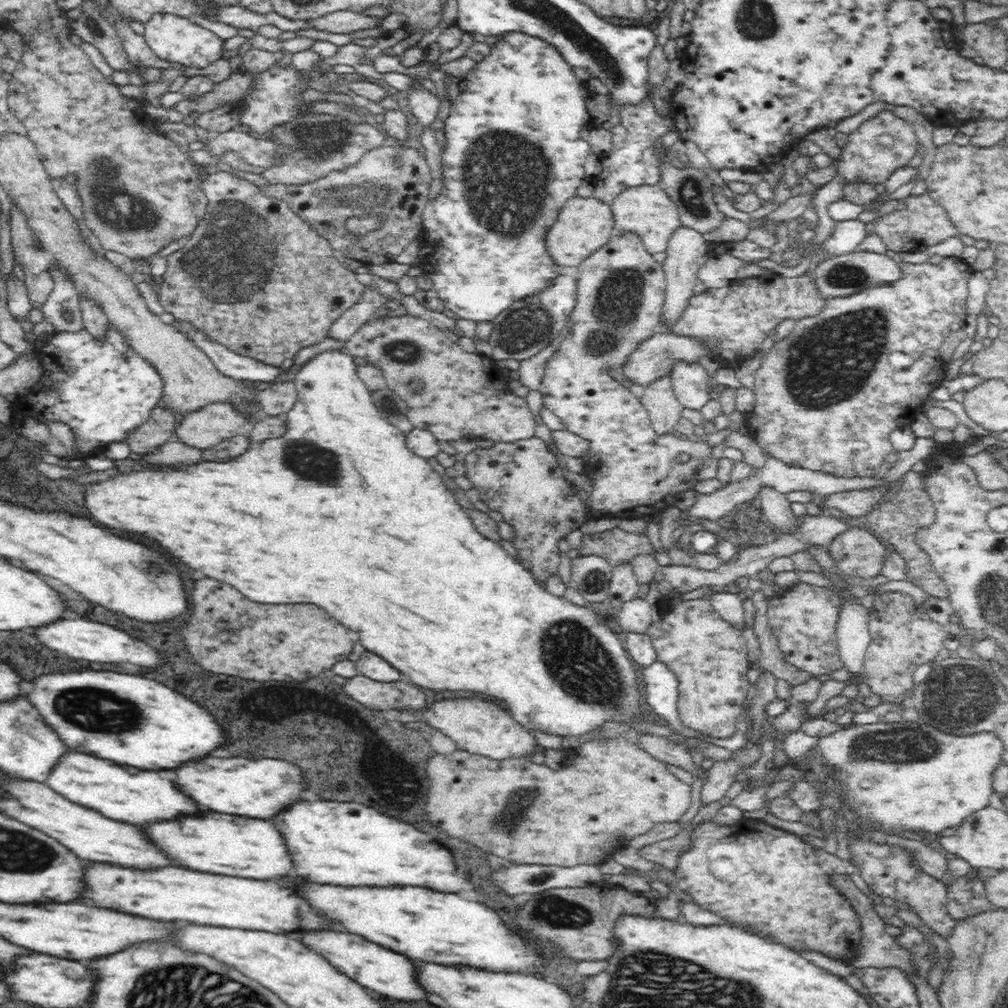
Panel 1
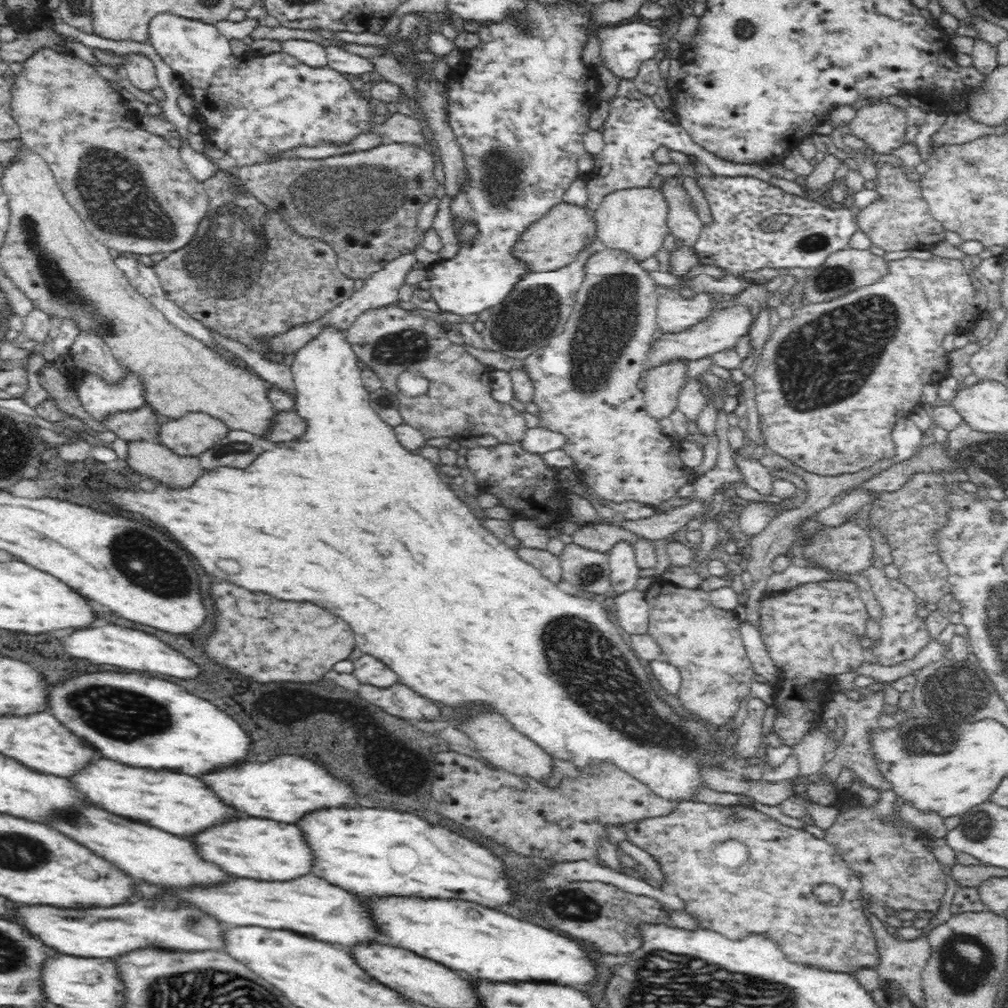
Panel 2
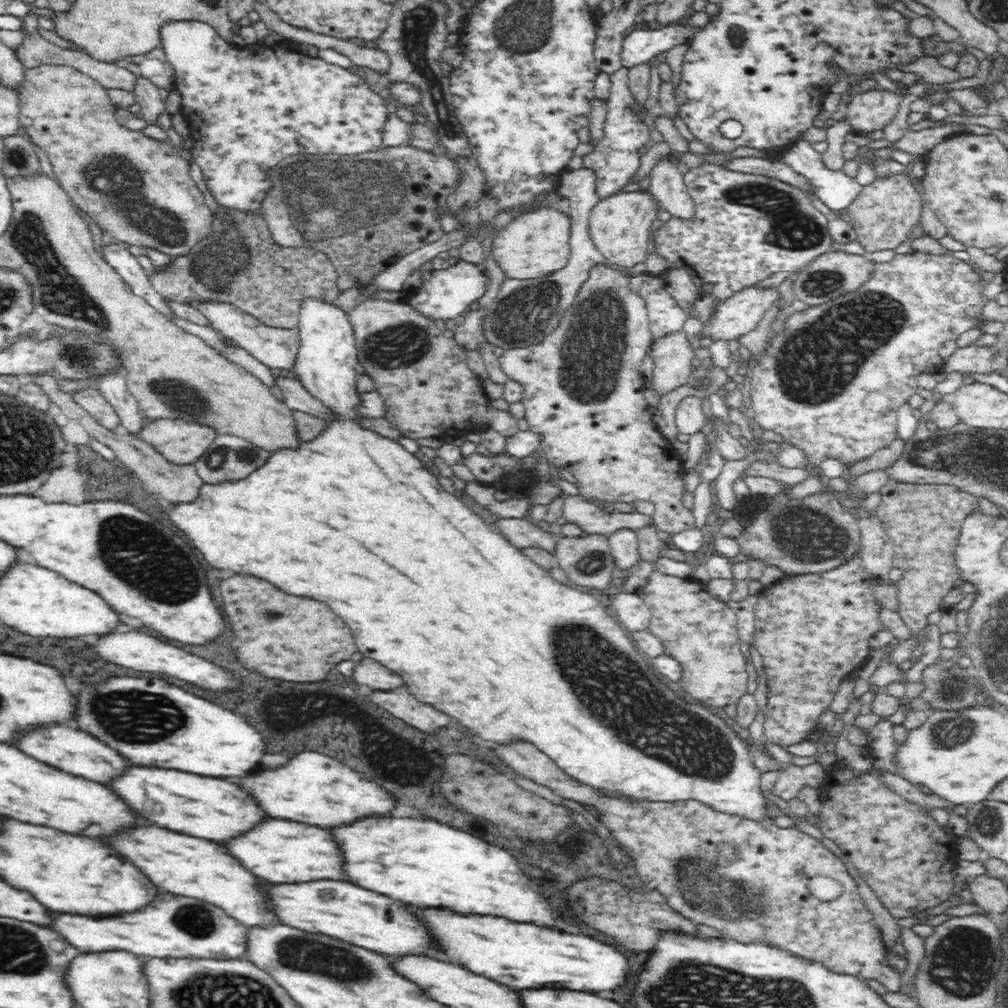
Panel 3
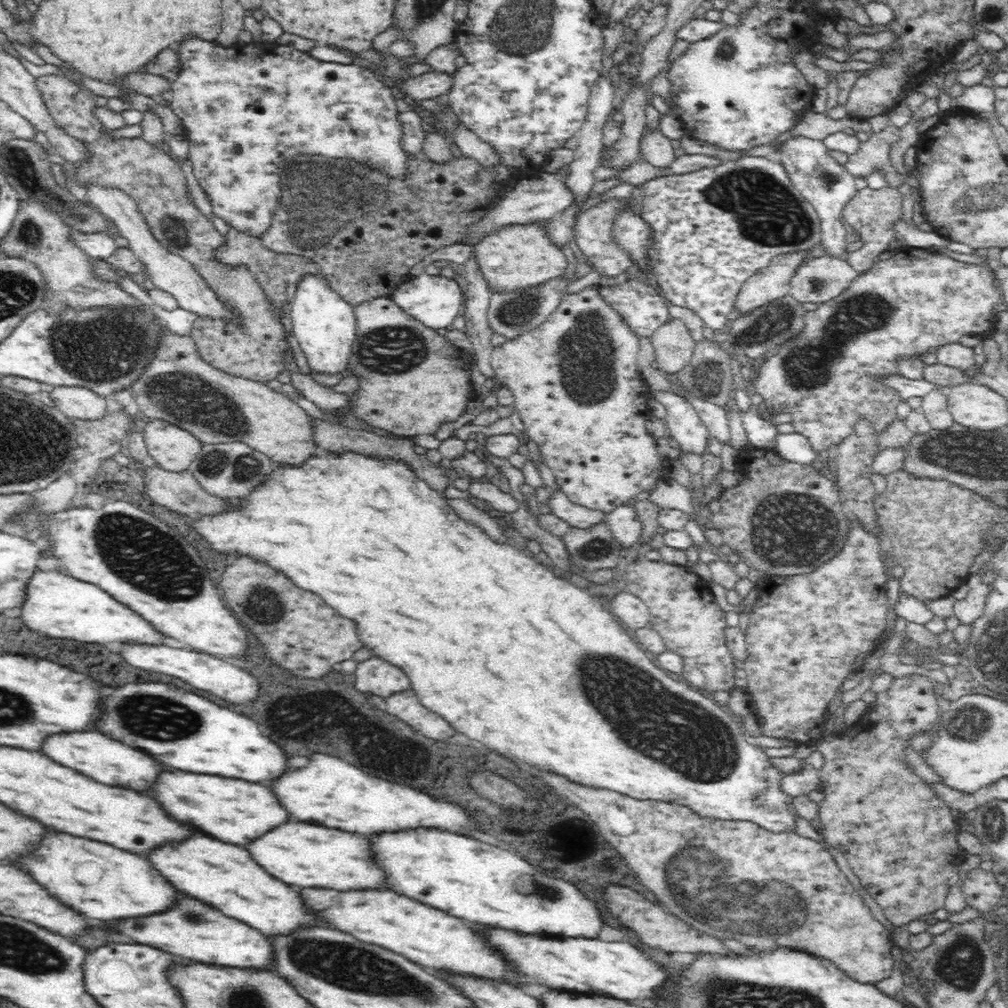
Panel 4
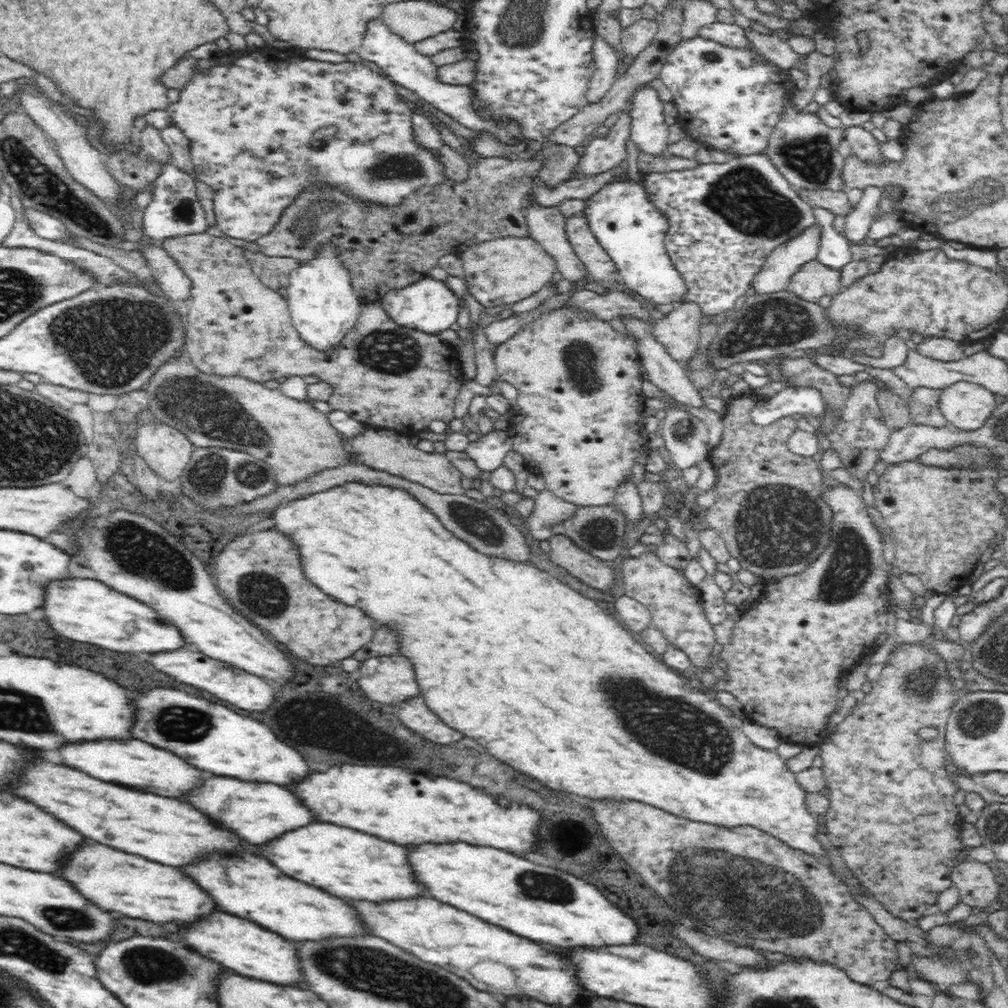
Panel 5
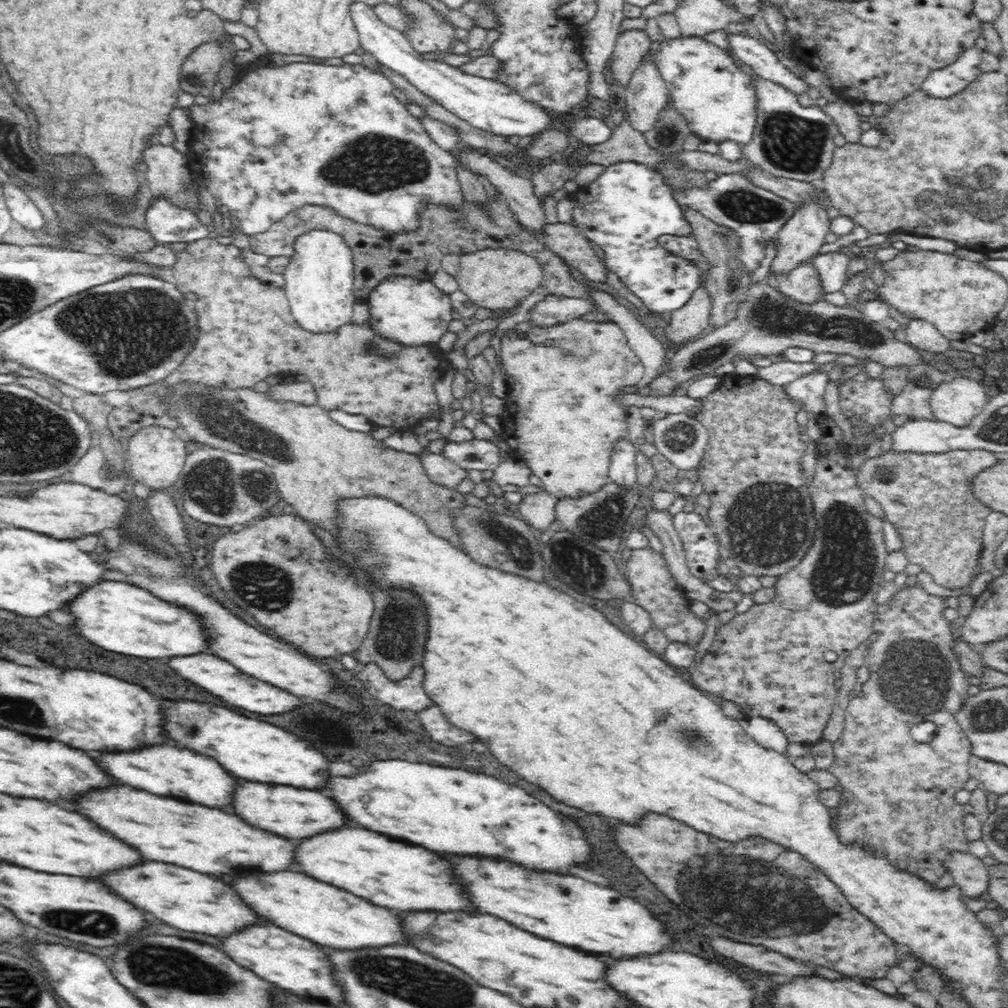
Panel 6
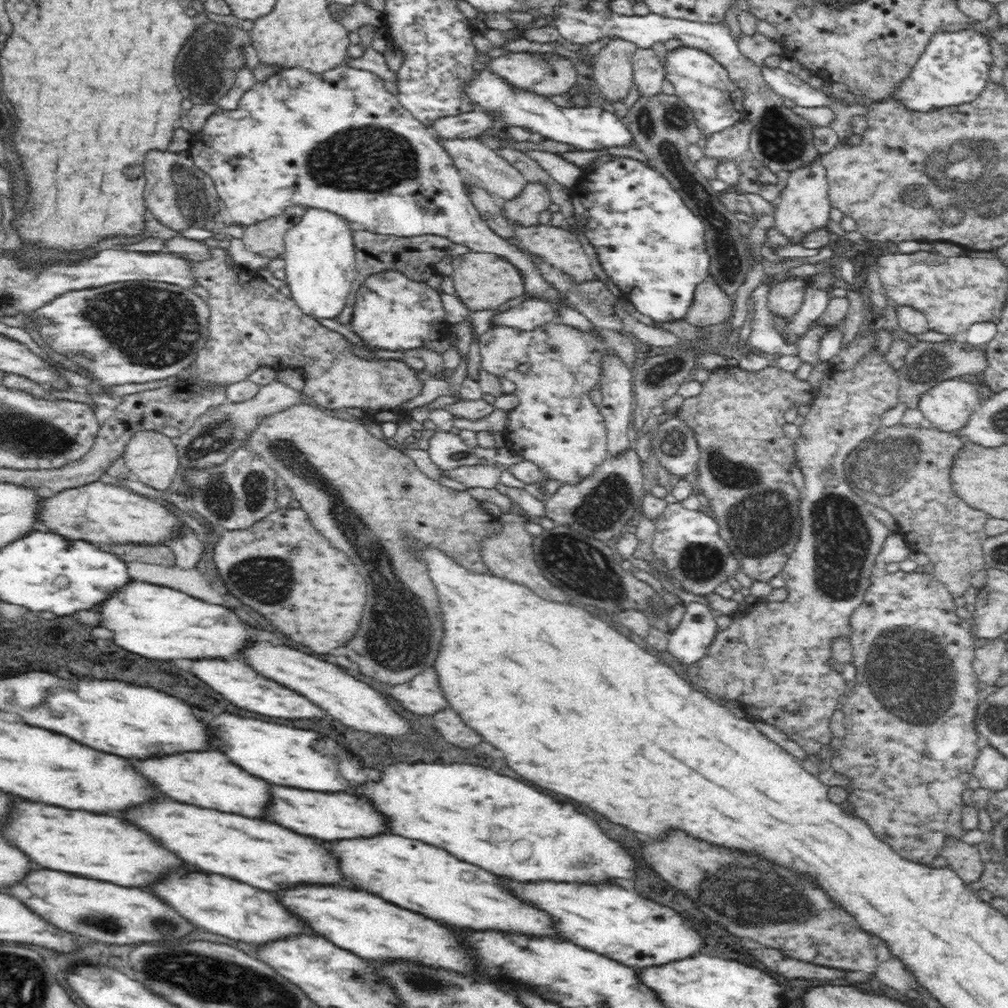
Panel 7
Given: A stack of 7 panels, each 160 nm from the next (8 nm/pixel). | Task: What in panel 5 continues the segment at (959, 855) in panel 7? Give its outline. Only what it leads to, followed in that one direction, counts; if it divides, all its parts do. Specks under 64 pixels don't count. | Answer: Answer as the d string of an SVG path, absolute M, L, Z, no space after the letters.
M968 858L964 859L962 864L958 864L958 868L954 868L954 872L951 873L951 882L958 889L961 901L968 904L970 908L986 908L999 898L1000 885L994 878L994 872L987 863Z

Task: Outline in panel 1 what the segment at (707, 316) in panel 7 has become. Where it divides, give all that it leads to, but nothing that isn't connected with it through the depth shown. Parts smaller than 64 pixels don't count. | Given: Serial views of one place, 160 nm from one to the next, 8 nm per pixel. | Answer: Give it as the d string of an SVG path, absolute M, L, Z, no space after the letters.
M668 376L644 387L639 401L648 411L651 426L660 436L672 432L684 409L674 394Z

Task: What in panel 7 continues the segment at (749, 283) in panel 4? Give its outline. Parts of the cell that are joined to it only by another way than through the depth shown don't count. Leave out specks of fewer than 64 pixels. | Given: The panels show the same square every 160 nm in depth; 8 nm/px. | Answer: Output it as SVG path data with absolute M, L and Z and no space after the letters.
M816 160L810 166L790 172L787 185L776 201L777 211L774 220L776 230L790 244L802 244L810 234L814 234L816 230L822 230L830 224L832 205L829 201L828 187L826 171L820 160Z

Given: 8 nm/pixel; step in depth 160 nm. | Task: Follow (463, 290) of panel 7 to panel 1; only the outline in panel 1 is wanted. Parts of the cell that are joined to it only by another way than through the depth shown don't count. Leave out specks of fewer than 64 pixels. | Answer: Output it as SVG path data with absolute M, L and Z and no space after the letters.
M594 195L570 198L558 214L557 223L546 234L546 247L560 267L580 267L580 264L594 252L600 250L610 237L616 234L616 217L613 208Z

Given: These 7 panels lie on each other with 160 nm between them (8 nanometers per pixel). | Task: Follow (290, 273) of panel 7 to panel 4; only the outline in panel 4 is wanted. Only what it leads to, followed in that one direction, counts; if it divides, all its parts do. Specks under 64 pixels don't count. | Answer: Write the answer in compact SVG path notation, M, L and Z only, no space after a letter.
M306 276L300 280L291 302L290 322L291 332L296 336L310 370L326 376L341 376L349 369L353 344L357 339L353 303L334 292L325 277Z

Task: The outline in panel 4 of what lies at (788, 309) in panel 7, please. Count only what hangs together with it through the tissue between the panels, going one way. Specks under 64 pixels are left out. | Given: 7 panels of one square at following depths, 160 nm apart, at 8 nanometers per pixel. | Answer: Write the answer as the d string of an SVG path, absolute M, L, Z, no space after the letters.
M824 254L799 266L791 278L789 295L801 303L820 304L842 294L858 277L846 258Z

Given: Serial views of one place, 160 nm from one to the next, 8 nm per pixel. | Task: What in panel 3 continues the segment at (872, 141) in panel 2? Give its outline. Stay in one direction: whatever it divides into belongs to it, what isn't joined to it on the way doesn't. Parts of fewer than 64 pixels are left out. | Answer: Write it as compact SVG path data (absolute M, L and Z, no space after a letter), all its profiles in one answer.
M885 90L860 91L848 98L844 120L848 121L854 133L864 136L870 132L883 132L888 124L894 122L902 104L900 96Z

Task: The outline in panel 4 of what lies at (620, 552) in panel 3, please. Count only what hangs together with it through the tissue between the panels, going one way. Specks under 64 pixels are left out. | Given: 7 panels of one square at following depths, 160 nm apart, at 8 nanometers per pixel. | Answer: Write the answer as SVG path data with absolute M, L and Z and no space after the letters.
M628 504L618 506L616 510L606 513L605 516L606 524L612 532L612 537L616 539L620 547L628 550L636 542L639 542L643 528L632 506L628 506Z

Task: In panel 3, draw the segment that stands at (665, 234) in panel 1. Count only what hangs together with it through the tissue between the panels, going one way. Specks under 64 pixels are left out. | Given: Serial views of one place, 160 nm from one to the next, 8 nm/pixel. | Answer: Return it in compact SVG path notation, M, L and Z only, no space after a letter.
M648 190L644 192L619 192L599 200L591 210L589 231L592 241L602 251L606 262L624 268L645 262L653 238L654 222L660 218L660 203Z

